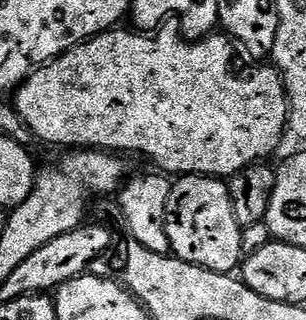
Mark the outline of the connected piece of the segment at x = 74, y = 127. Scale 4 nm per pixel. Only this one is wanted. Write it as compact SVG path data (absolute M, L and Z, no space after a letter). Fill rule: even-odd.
M125 28L108 29L76 45L49 64L34 69L25 84L17 87L17 115L34 138L49 145L69 145L65 147L73 151L99 149L118 155L142 153L166 174L218 179L234 177L248 165L264 162L269 159L265 157L280 147L281 140L287 137L289 97L276 68L261 63L258 69L237 77L233 70L234 46L225 35L186 41L177 35L153 37L157 35Z

